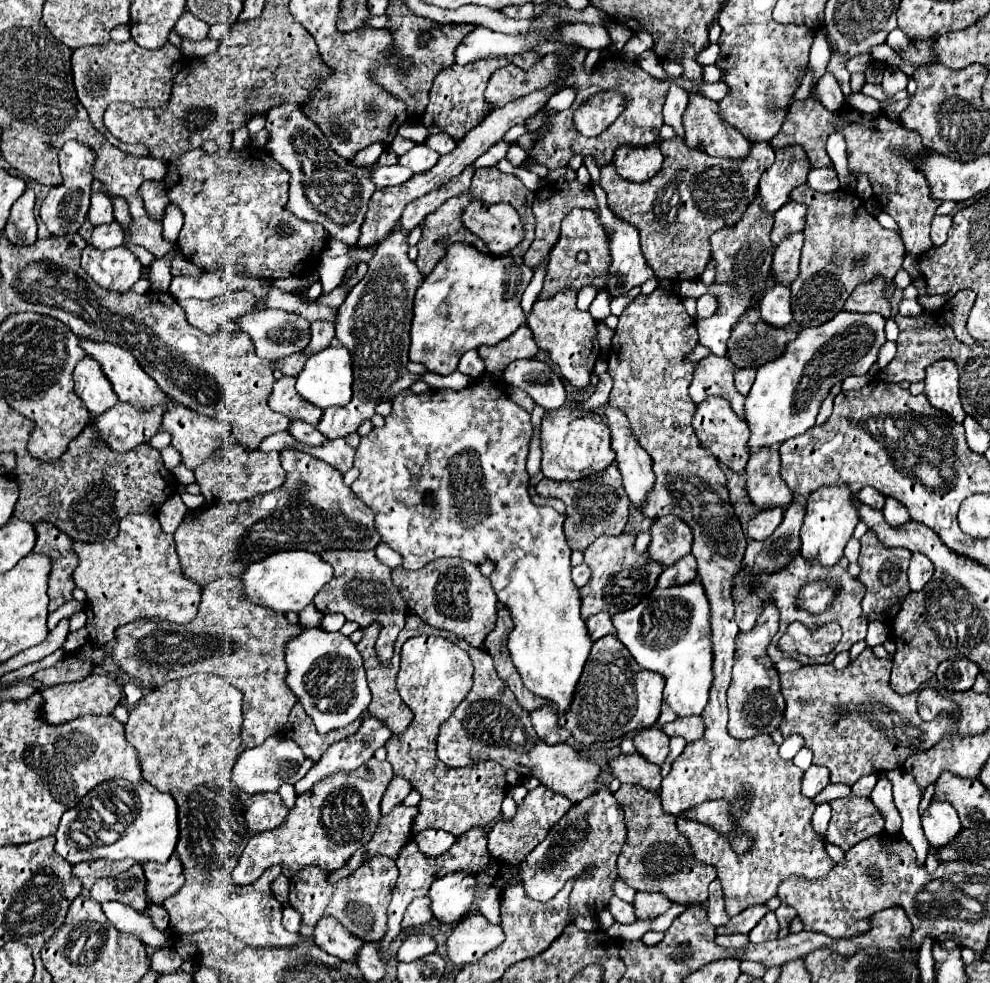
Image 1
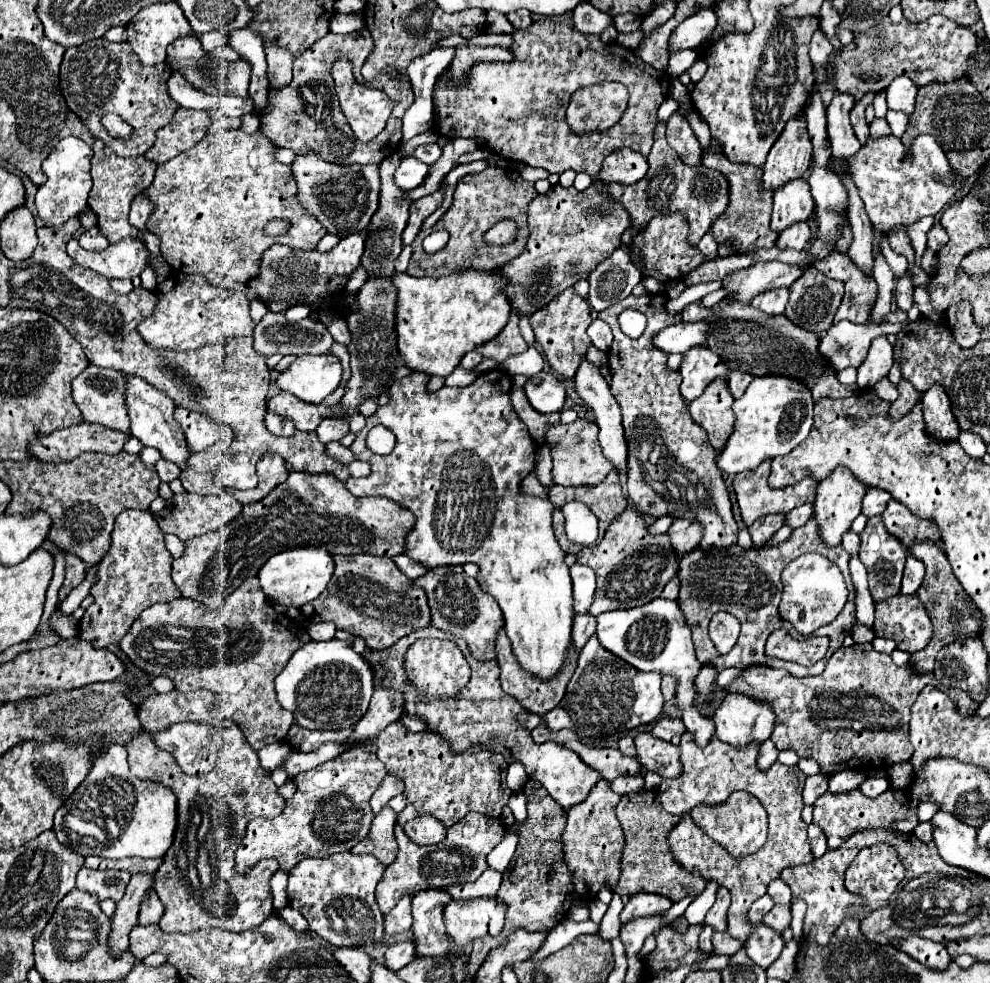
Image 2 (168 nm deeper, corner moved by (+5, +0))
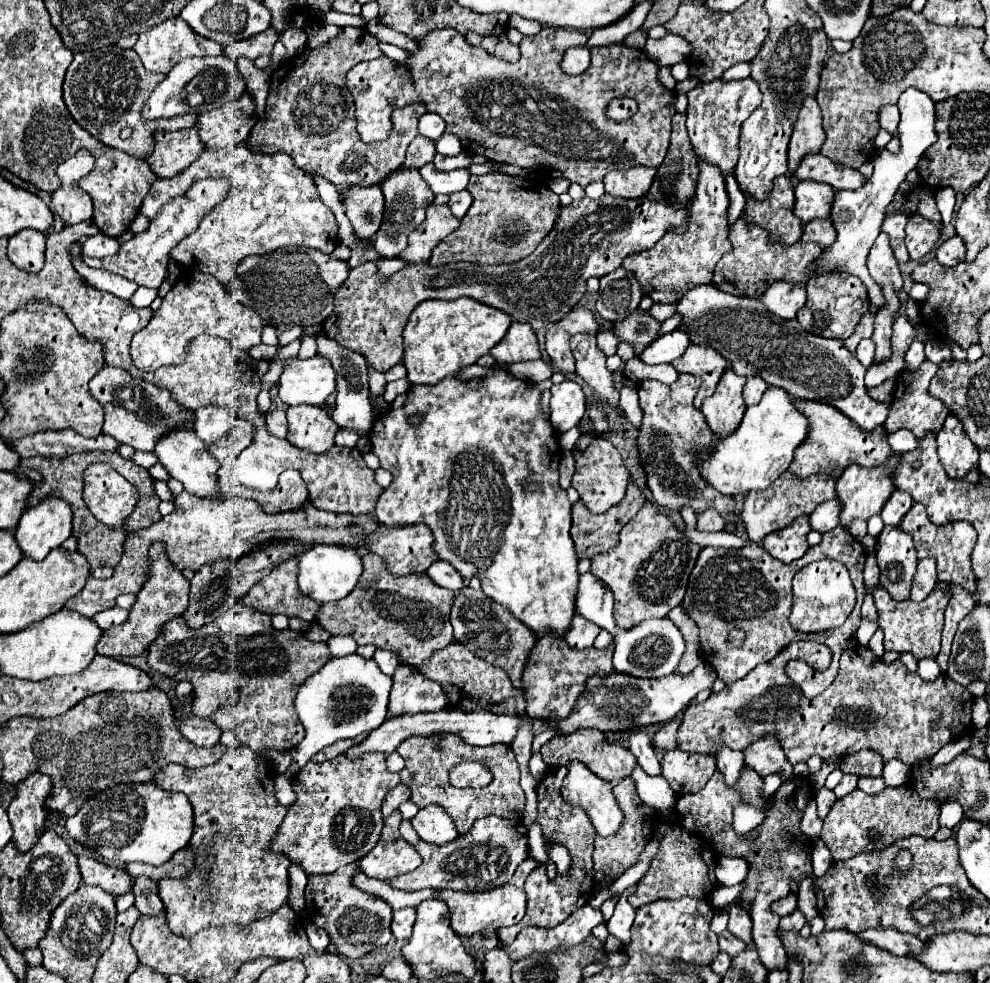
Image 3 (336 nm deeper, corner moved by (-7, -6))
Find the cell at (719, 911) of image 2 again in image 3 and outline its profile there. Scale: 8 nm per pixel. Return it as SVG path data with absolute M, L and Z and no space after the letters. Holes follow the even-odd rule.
M731 903L727 907L727 913L729 913L729 925L727 925L727 929L735 937L739 937L741 941L751 943L751 917L749 917L747 909L743 909L737 903Z

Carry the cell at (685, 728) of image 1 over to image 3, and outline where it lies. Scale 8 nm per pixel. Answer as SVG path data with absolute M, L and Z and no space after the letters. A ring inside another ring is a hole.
M669 721L665 723L653 737L653 743L655 747L667 751L667 749L675 749L679 743L677 743L677 731L679 731L679 723L677 721Z

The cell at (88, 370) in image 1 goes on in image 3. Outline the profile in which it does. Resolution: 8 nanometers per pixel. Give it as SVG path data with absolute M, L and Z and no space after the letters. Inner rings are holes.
M105 365L89 383L93 397L105 409L105 423L103 433L115 437L119 443L131 445L137 451L153 451L155 441L171 431L173 427L193 421L193 413L179 407L175 401L171 403L171 395L167 389L155 387L145 379L131 377L127 371L119 367Z

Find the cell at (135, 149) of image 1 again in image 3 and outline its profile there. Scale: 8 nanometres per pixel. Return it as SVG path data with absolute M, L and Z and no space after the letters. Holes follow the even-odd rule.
M111 45L103 51L81 51L75 53L73 63L67 69L63 83L63 99L71 117L87 129L101 143L125 151L131 157L147 159L155 145L155 131L177 131L189 129L197 123L197 115L179 115L175 119L155 119L147 121L141 117L143 103L147 103L149 93L165 79L163 73L149 73L139 55L133 49L121 49ZM123 127L133 127L129 139L119 139Z

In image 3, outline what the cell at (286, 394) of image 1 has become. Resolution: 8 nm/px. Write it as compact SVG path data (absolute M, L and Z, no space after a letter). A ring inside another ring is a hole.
M297 405L287 409L289 443L313 453L323 453L333 445L337 425L323 407Z

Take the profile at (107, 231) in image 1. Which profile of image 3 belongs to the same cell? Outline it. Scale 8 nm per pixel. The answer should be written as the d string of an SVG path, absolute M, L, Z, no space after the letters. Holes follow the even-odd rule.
M97 233L93 237L87 237L81 251L87 257L107 257L107 255L115 255L115 251L119 251L119 243L115 239L111 239L109 235Z

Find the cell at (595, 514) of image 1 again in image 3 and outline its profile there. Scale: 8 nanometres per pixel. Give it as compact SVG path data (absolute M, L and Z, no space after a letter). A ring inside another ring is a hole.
M633 481L627 485L625 497L623 497L615 507L611 507L611 511L605 511L603 515L593 515L591 511L587 511L587 507L583 507L581 501L573 503L573 509L571 509L571 515L573 515L571 539L573 539L573 543L575 543L577 557L579 557L579 559L591 559L591 557L597 555L597 553L609 551L609 549L617 543L617 535L619 535L619 531L623 529L623 525L625 525L633 515L637 515L637 511L643 507L643 503L645 503L645 495L637 489L637 485L635 485Z

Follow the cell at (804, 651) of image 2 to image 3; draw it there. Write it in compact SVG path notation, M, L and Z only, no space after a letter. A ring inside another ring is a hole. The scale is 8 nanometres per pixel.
M797 641L787 645L771 661L755 667L747 677L737 681L737 687L731 683L719 693L711 693L705 703L691 705L681 721L679 727L679 749L691 753L709 753L715 749L717 743L725 743L731 749L743 751L753 739L775 733L781 739L781 747L789 763L807 761L813 755L819 755L823 761L827 759L845 759L857 751L871 749L883 755L883 763L891 759L901 759L905 765L913 767L919 761L929 761L941 747L949 743L955 735L967 731L971 727L971 709L973 709L973 695L955 683L953 679L939 675L935 681L923 681L917 673L907 671L901 661L885 663L877 657L869 647L853 647L843 651L839 675L825 689L825 693L807 699L799 687L789 679L783 667L791 659L801 659L809 663L815 671L825 671L831 663L831 649L827 645L819 645L815 641Z

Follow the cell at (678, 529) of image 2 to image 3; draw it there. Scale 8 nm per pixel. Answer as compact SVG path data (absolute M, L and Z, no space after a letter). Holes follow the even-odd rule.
M715 509L701 513L699 519L697 519L699 531L723 531L723 527L725 527L725 521L721 519L721 515Z

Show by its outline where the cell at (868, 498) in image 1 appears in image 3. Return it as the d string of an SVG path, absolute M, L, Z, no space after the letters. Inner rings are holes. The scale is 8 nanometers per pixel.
M893 491L893 495L889 497L889 501L883 505L883 511L881 511L881 517L885 521L885 525L899 525L903 515L911 509L913 505L913 499L909 493L905 491Z

